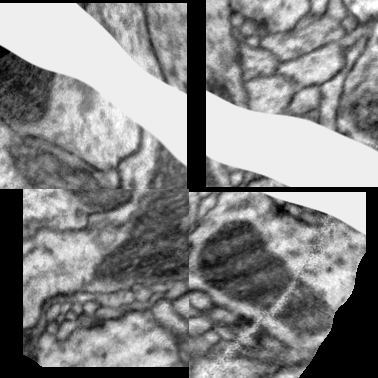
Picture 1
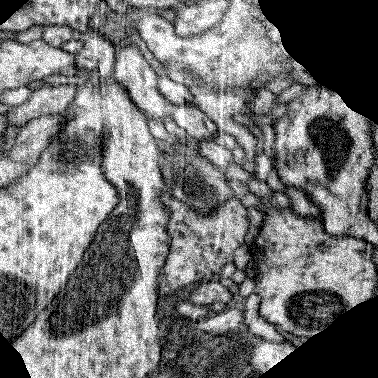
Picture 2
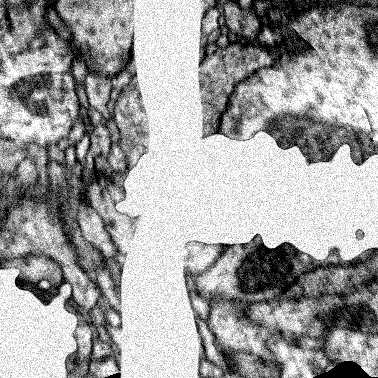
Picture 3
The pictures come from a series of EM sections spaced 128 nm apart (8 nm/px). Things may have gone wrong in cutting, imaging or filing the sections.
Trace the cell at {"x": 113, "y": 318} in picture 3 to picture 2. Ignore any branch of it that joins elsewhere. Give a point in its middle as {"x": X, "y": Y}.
{"x": 16, "y": 64}

